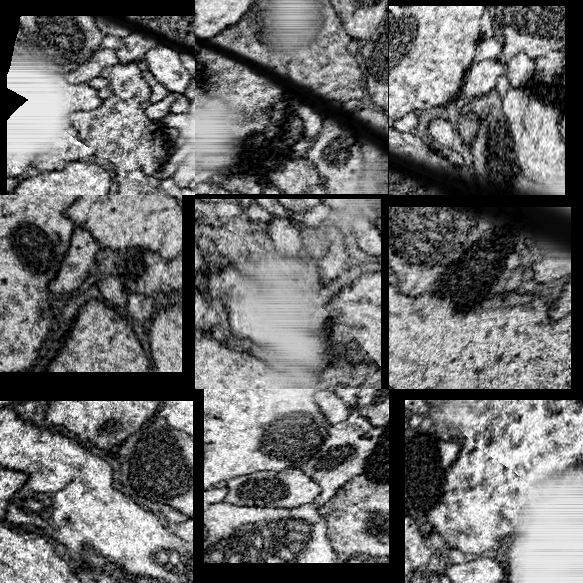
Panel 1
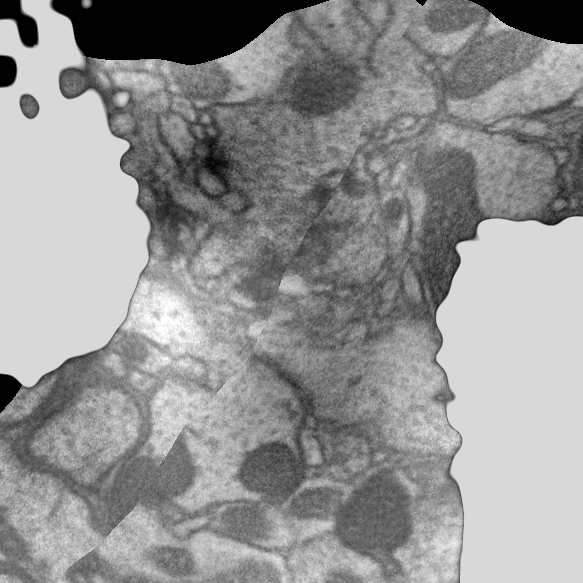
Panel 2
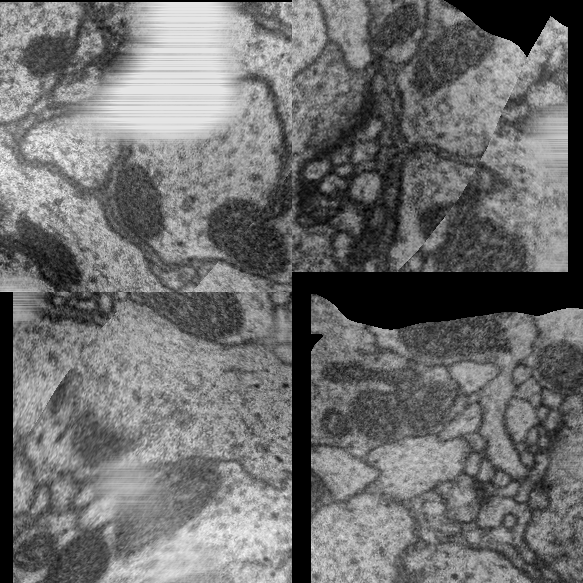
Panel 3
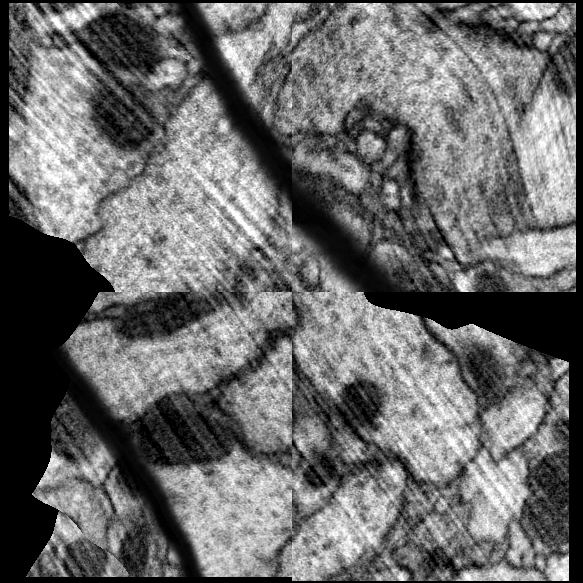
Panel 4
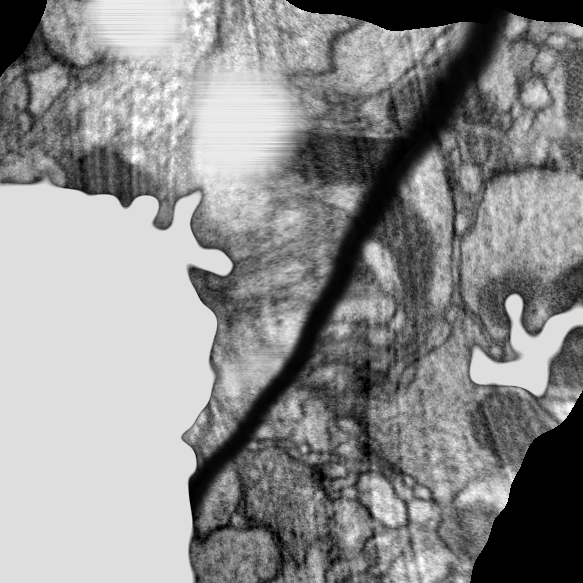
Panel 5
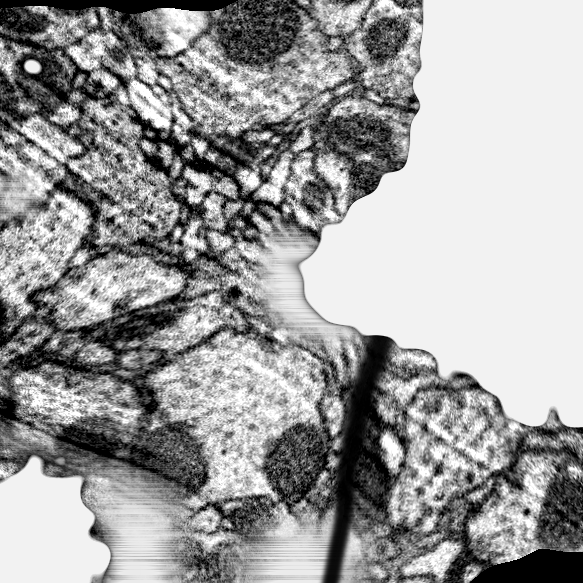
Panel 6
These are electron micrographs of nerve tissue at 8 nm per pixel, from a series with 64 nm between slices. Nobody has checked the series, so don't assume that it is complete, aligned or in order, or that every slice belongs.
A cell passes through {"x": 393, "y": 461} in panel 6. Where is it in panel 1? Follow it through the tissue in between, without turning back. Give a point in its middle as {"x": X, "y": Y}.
{"x": 450, "y": 453}

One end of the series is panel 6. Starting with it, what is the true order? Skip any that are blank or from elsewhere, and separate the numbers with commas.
6, 5, 1, 2, 4, 3

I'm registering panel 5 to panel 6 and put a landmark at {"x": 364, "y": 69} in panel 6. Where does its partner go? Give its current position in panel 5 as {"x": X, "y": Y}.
{"x": 475, "y": 308}

